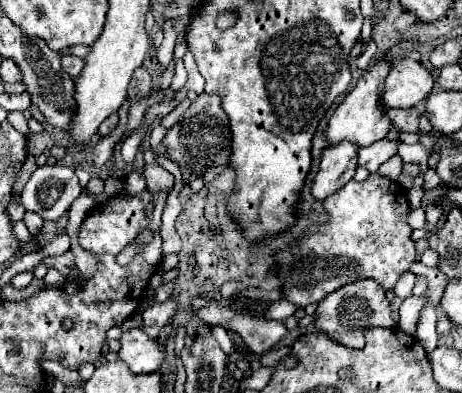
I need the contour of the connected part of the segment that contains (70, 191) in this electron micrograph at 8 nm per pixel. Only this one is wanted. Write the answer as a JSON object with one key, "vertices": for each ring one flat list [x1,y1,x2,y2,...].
{"vertices":[[39,166,21,192,25,210,39,214,43,220,59,220,69,206,81,196,83,188,73,172,65,166]]}

